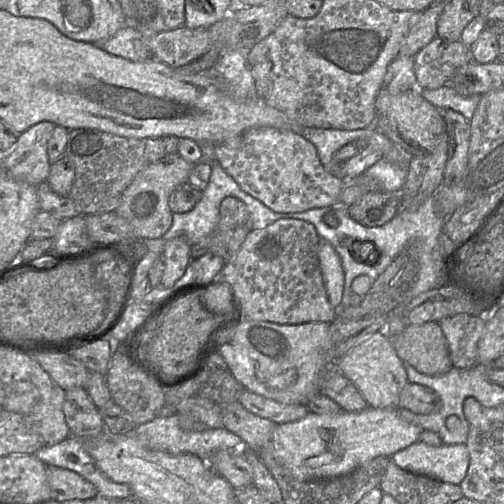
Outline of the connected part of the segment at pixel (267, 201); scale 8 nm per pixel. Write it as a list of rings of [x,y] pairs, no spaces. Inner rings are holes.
[[[253,128],[238,136],[214,143],[214,149],[218,163],[240,188],[277,213],[297,213],[322,207],[335,208],[339,204],[343,189],[348,185],[348,179],[340,179],[326,172],[314,145],[301,134],[291,130]]]

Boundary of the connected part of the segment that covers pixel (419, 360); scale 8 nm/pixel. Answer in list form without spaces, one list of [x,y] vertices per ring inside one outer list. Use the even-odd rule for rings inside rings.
[[[437,322],[408,325],[391,343],[404,364],[427,376],[440,376],[452,368],[447,340]]]

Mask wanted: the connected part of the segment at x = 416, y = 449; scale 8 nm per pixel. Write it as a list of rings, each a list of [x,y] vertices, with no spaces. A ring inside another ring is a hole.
[[[417,441],[390,459],[407,472],[457,485],[463,481],[469,467],[466,444],[429,446]]]

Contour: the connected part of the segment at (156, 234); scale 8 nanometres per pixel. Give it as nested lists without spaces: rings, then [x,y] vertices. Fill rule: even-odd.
[[[178,153],[166,154],[162,159],[147,163],[139,171],[121,195],[115,212],[128,221],[133,237],[140,239],[162,238],[172,224],[173,212],[169,206],[169,197],[175,188],[188,182],[194,164],[184,160]]]

